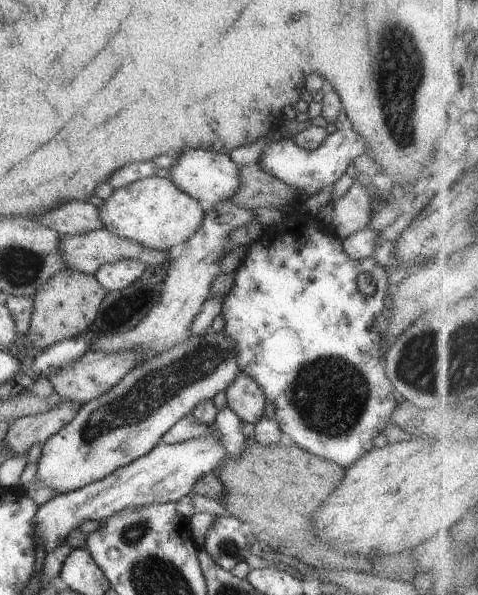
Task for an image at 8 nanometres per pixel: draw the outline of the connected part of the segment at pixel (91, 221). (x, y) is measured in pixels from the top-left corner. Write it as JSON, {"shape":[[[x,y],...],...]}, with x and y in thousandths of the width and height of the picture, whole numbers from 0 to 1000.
{"shape":[[[144,336],[98,360],[82,360],[79,371],[86,380],[115,387],[126,397],[215,385],[203,348],[174,336]]]}

